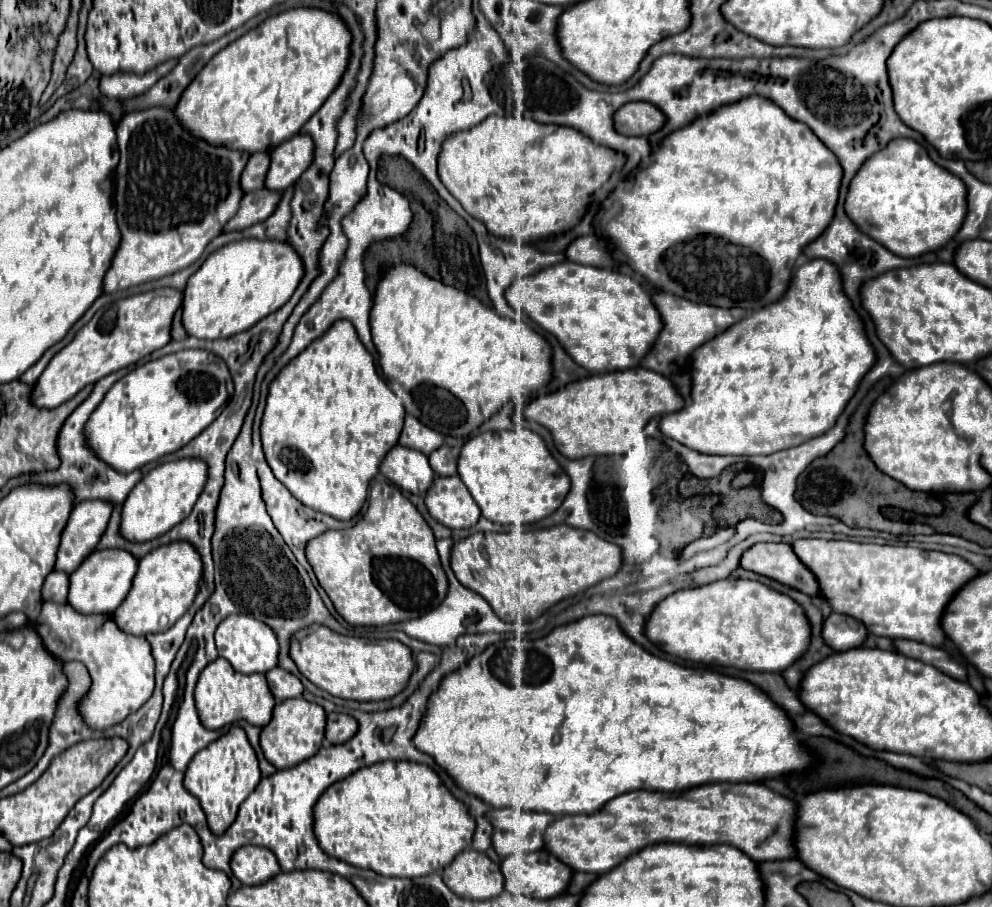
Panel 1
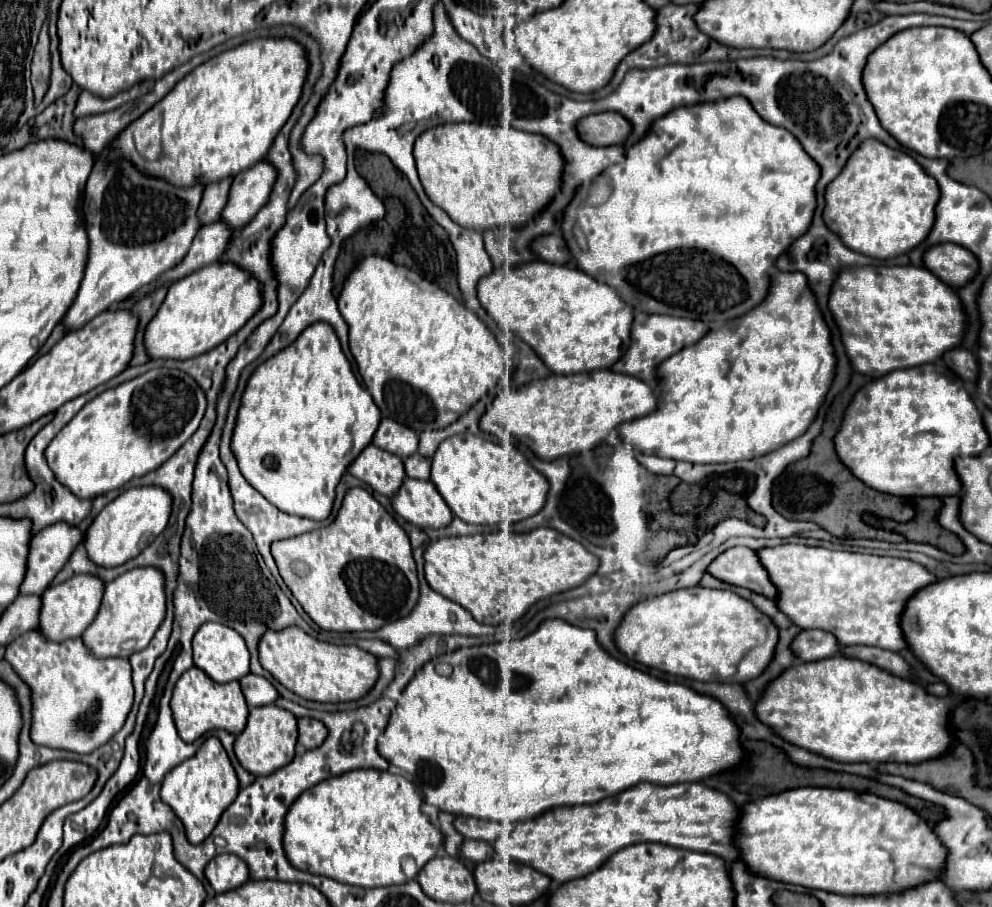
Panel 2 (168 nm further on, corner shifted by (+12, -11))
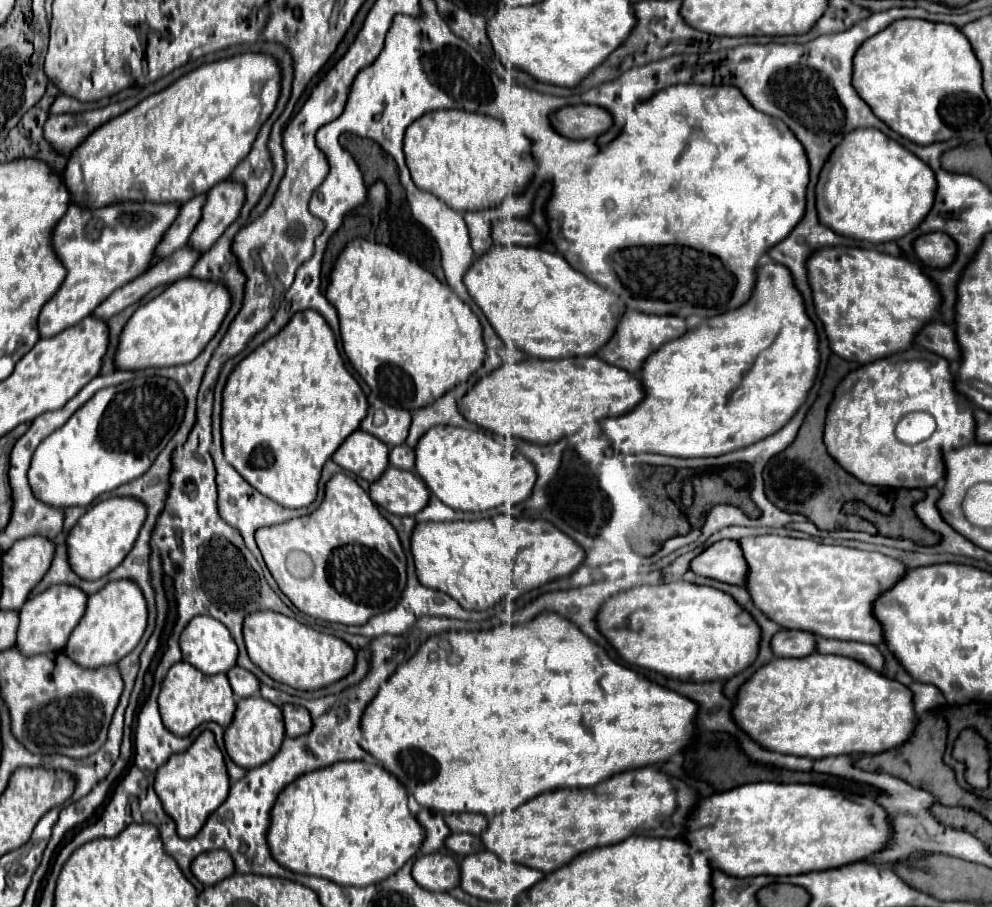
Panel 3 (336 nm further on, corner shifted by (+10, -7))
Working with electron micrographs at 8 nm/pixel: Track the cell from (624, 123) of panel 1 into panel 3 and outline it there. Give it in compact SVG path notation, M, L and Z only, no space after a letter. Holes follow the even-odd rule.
M570 105L552 115L554 129L568 139L596 139L606 133L614 121L612 115L596 105Z

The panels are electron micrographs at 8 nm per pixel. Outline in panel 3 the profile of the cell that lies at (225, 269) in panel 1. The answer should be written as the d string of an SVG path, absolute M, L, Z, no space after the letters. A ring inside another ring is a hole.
M186 277L168 285L158 297L138 307L126 323L116 353L118 369L172 367L196 359L220 329L232 307L230 291L220 281L200 281Z

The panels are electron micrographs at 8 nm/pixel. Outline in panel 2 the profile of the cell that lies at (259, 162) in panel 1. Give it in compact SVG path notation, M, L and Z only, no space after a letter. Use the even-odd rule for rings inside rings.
M224 179L220 183L206 185L200 207L198 207L198 213L196 213L196 215L200 215L200 225L202 227L208 225L208 223L214 223L216 219L220 219L220 213L226 205L226 199L228 199L230 183L232 183L232 179Z

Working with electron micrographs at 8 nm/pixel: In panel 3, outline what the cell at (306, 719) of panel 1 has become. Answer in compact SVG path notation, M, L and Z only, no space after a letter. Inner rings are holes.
M256 695L250 699L238 701L238 711L232 725L224 733L224 743L226 743L228 755L236 765L240 765L242 769L252 769L270 761L282 747L284 737L286 737L286 727L284 727L284 717L280 707Z

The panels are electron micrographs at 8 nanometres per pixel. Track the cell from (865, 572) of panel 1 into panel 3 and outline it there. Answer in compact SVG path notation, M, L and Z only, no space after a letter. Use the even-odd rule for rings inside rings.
M778 535L744 537L740 539L740 547L750 563L748 591L754 603L784 629L812 631L820 637L874 645L884 641L882 625L874 617L874 603L880 593L892 589L906 575L908 567L898 559Z

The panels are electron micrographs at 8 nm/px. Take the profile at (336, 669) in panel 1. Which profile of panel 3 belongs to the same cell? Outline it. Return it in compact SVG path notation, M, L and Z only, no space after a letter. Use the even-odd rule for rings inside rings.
M258 611L248 615L244 627L244 643L252 663L256 663L268 677L300 691L316 691L328 687L350 675L356 667L356 651L346 641L314 631L282 613Z

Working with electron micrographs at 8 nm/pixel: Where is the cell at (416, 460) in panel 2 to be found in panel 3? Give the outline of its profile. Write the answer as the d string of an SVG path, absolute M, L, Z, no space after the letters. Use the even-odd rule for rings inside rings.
M400 445L390 449L390 465L398 467L398 469L406 469L406 471L414 471L414 463L416 463L416 453L414 449Z

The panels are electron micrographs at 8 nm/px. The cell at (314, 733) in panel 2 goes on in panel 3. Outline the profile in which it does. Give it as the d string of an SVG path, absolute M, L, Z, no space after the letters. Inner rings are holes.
M284 705L282 713L284 713L284 723L286 723L286 735L288 737L306 735L312 729L312 717L304 707Z

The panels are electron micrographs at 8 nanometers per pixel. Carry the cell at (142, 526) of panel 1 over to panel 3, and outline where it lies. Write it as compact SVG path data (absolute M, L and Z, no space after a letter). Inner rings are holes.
M112 497L106 501L96 503L90 507L78 523L72 527L66 543L68 543L68 557L72 569L88 581L100 579L102 575L116 569L122 559L134 547L140 529L146 521L146 505L136 497Z

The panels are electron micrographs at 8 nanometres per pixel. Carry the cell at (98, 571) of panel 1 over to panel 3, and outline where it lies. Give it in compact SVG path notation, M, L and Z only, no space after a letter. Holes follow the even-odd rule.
M64 583L52 585L44 593L28 599L20 609L20 629L16 639L16 645L20 647L20 651L26 655L36 655L36 653L64 649L70 633L86 613L86 601L88 601L88 595L80 587L64 585Z

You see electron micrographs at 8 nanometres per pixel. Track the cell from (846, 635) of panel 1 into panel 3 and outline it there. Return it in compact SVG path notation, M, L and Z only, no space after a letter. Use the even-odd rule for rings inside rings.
M782 629L772 639L772 651L778 657L806 657L816 651L816 637L810 631Z

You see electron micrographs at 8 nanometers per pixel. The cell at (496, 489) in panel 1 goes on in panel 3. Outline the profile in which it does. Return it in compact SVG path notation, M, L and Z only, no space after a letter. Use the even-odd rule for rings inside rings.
M438 425L432 427L416 445L416 473L426 481L428 489L448 507L458 511L488 511L506 503L518 505L524 503L536 485L536 469L530 461L518 461L522 459L520 453L514 447L506 447L504 443L496 441L494 437L482 433L482 431L470 431L464 427L452 427L452 425Z

